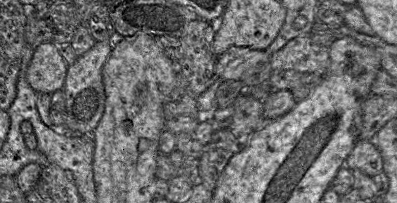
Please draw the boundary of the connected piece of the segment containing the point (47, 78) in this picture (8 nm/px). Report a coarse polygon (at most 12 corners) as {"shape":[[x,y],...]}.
{"shape":[[54,42],[33,50],[26,80],[38,93],[62,90],[68,65]]}

